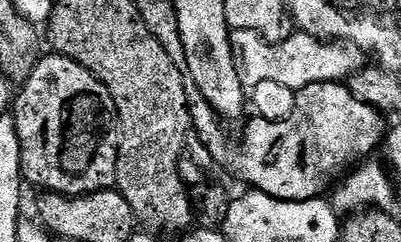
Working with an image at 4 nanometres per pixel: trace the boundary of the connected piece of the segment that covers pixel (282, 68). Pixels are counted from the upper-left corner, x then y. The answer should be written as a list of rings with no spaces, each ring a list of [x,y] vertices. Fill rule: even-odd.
[[[237,31],[231,36],[230,46],[239,72],[240,81],[251,89],[258,81],[278,81],[297,92],[308,83],[347,80],[349,75],[365,66],[363,51],[339,41],[321,41],[303,33],[289,34],[281,43],[261,41],[253,31]]]

